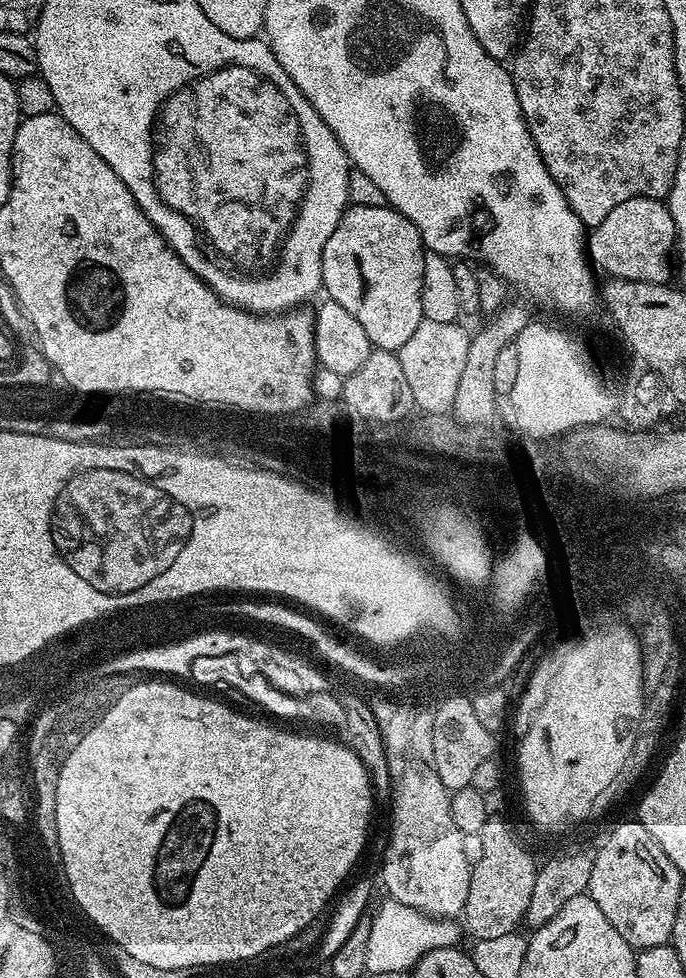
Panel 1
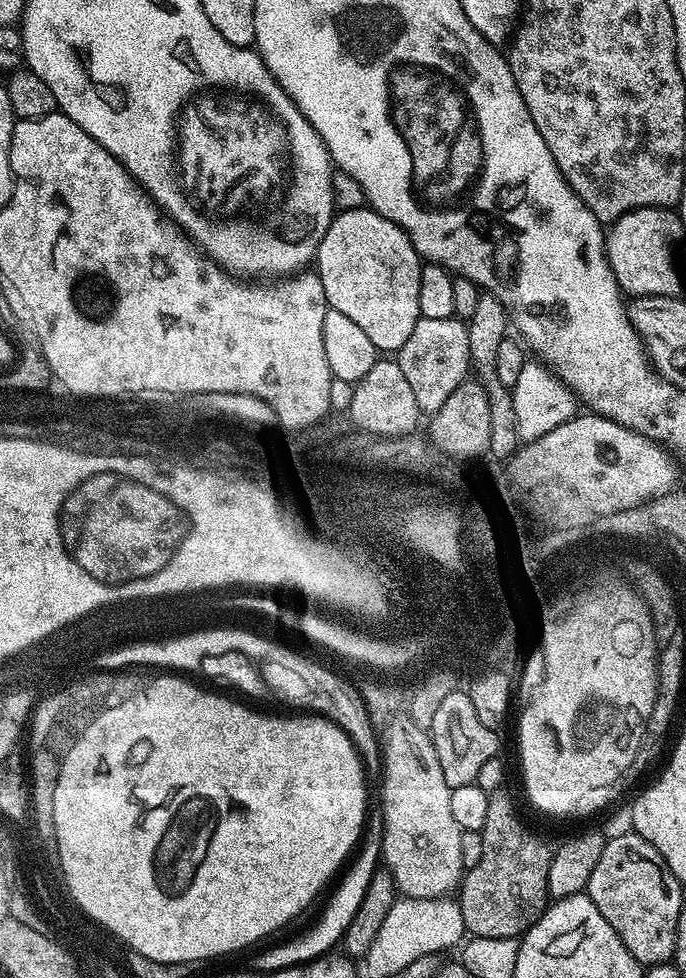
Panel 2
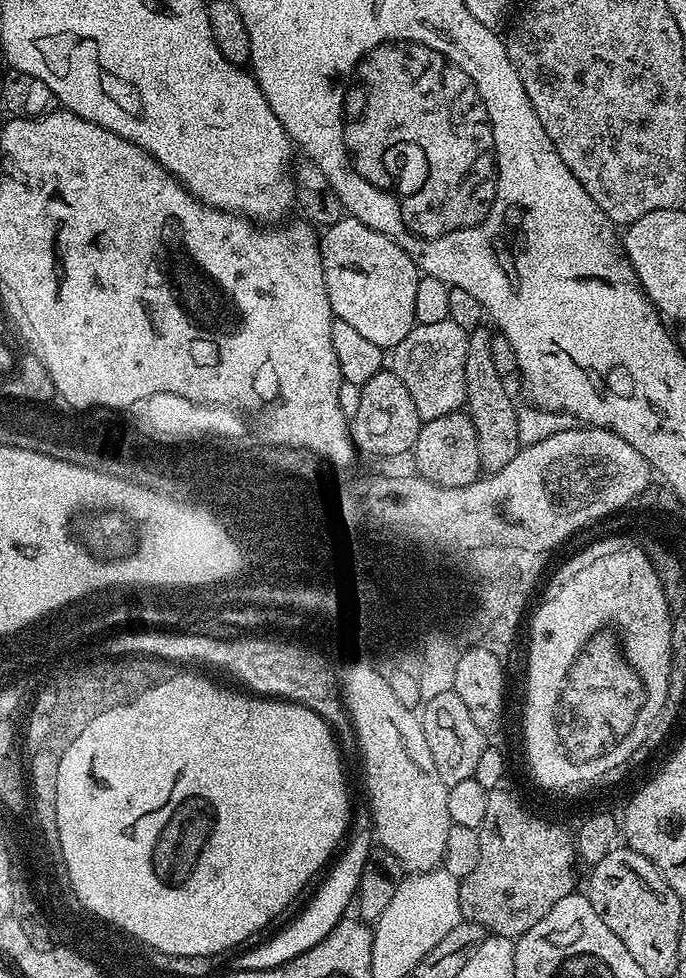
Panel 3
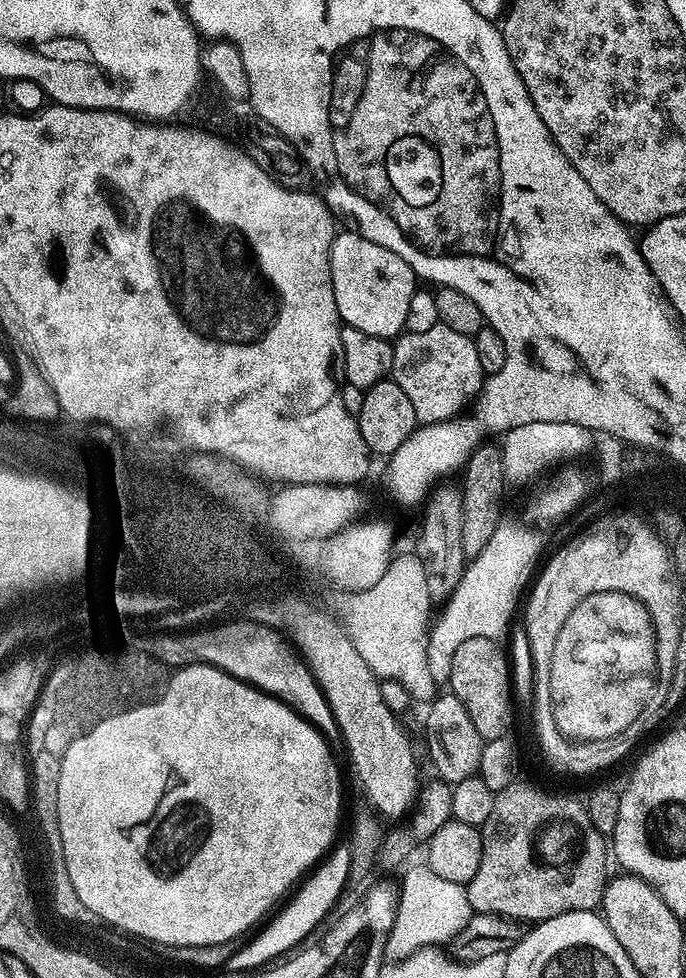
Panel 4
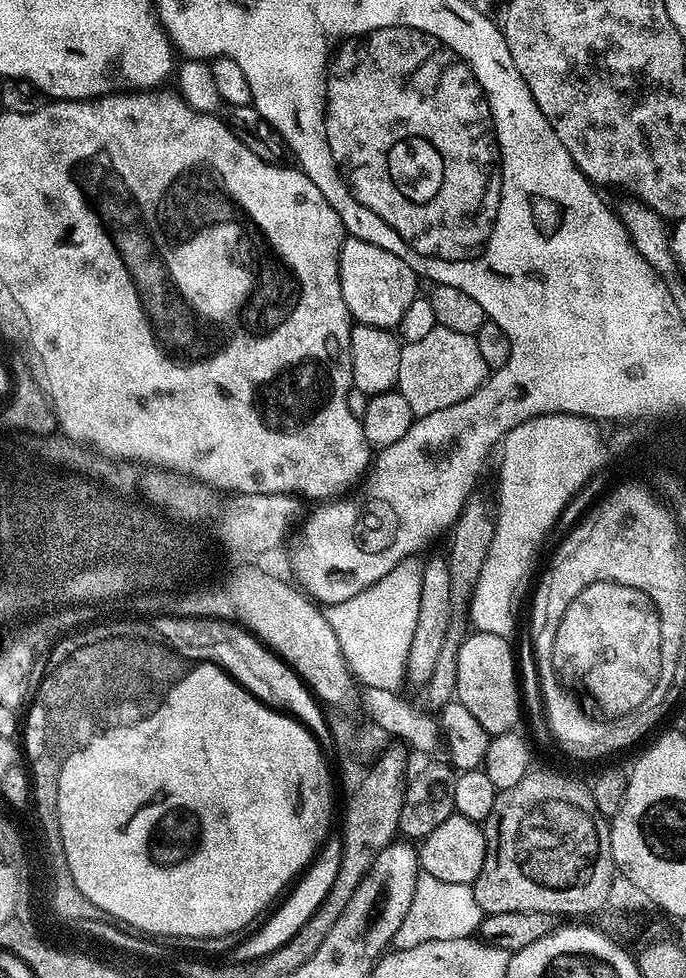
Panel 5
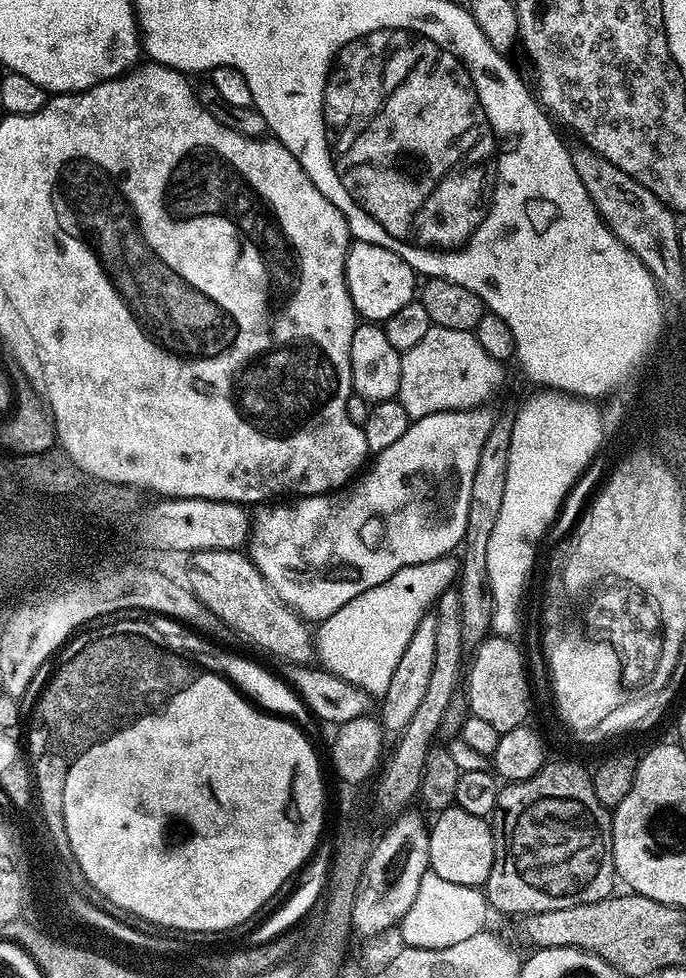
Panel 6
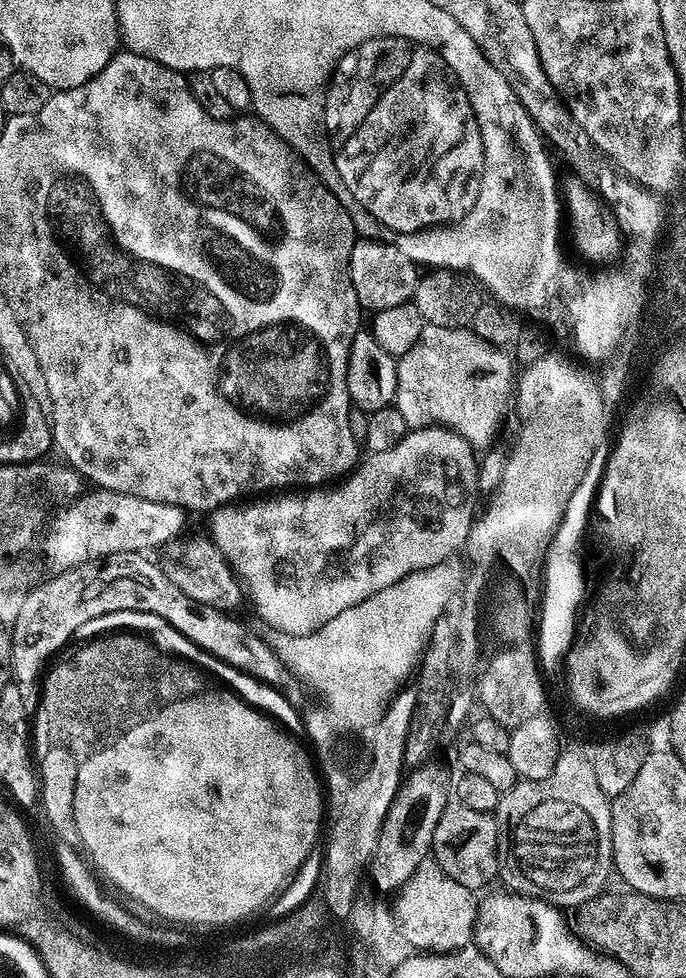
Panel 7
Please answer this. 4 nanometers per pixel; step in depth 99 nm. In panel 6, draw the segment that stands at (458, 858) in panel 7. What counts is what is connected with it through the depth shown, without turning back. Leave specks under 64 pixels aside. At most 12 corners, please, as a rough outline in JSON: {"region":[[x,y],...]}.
{"region":[[451,806],[431,821],[428,867],[480,888],[494,866],[485,817]]}

